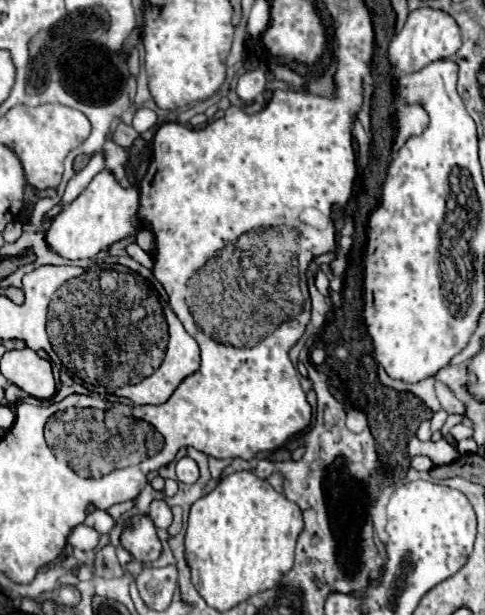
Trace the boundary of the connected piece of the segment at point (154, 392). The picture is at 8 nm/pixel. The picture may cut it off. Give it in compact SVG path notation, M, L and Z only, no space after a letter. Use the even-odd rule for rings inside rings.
M170 307L164 309L164 315L166 315L166 321L168 321L168 333L170 333L170 341L168 341L164 361L162 365L150 375L146 377L144 381L140 381L138 385L126 385L126 387L120 387L114 391L114 395L118 397L126 397L130 399L132 403L136 405L160 405L164 401L168 401L168 397L176 391L176 387L190 375L194 375L200 367L200 351L198 351L198 345L196 341L186 333L186 329L182 327L180 319L174 315L174 311Z

